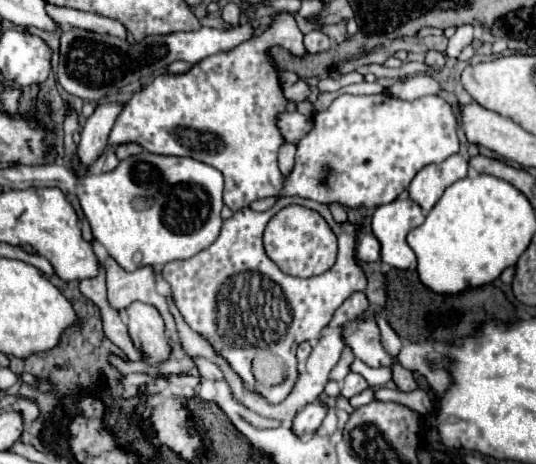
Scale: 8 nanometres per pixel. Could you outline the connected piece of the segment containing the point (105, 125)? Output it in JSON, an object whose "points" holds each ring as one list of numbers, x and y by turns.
{"points":[[108,103,108,105,100,105,96,107,94,115,86,119,86,125,80,133,80,143,76,149,78,161,84,167,92,167,104,153,106,143,108,143,108,135,114,127,114,121,120,113,122,105,118,103]]}

